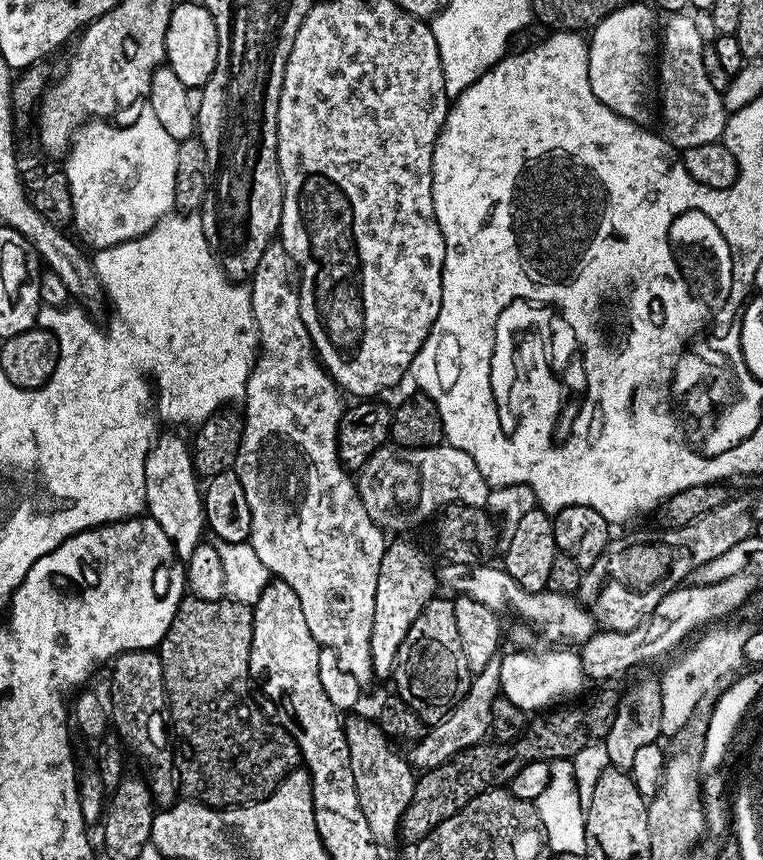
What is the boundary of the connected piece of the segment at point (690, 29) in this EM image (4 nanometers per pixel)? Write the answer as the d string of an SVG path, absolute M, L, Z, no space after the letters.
M672 14L667 17L668 21L663 21L662 35L658 40L658 112L660 108L660 120L664 123L662 135L673 149L683 150L690 146L706 146L706 142L717 142L724 132L724 116L726 117L726 109L724 107L724 97L721 92L714 90L714 86L710 86L710 78L706 78L706 66L702 66L702 50L706 47L706 40L700 37L700 32L696 29L694 21L688 17L688 14Z

